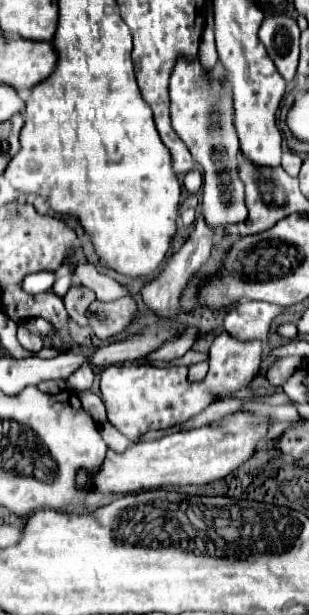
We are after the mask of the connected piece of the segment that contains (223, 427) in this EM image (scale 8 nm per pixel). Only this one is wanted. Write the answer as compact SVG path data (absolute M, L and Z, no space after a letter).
M235 412L221 422L163 436L153 442L139 442L125 452L107 452L101 470L95 474L95 490L99 492L135 492L141 488L209 484L225 478L229 472L247 462L259 444L269 440L273 420L253 412Z

